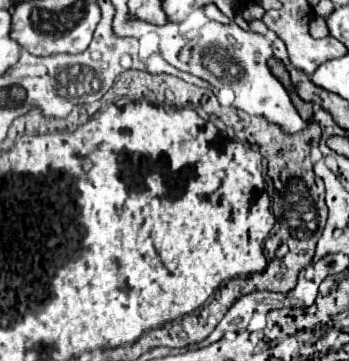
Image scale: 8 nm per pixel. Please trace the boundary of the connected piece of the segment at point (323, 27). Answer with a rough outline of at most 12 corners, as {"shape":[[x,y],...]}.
{"shape":[[315,16],[309,32],[315,39],[329,35],[326,21]]}

